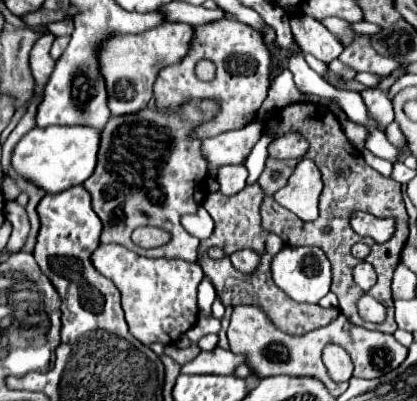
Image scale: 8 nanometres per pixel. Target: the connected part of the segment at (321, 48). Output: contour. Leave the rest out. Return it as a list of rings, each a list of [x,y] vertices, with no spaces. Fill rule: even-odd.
[[[296,16],[290,20],[292,24],[292,34],[302,46],[306,54],[312,54],[314,58],[322,60],[324,64],[332,62],[342,54],[344,44],[318,20],[308,18],[308,16]]]

